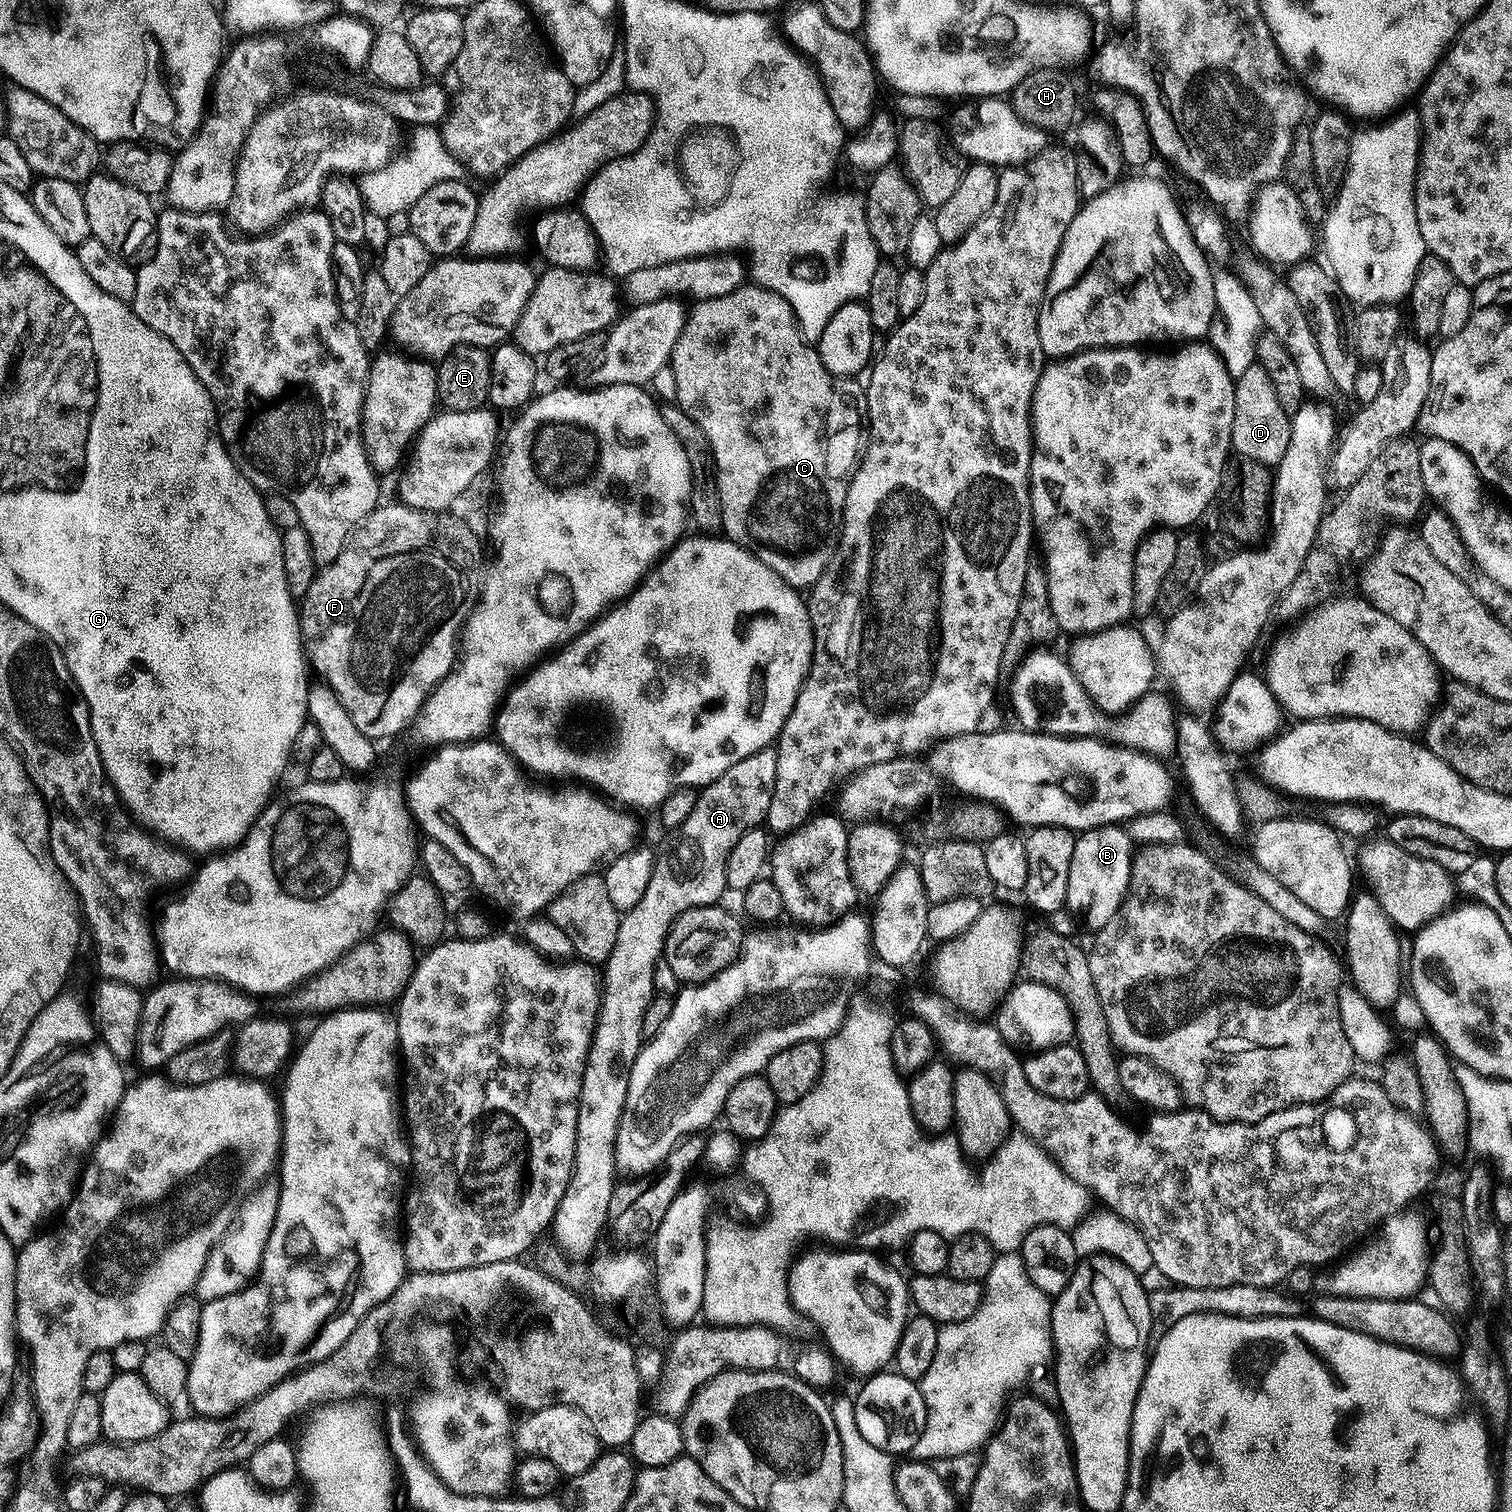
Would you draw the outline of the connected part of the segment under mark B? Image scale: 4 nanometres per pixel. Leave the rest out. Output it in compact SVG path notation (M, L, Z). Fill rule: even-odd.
M1107 824L1101 828L1088 828L1079 833L1074 846L1074 858L1070 858L1070 883L1066 885L1066 908L1073 917L1084 916L1084 924L1092 934L1100 931L1110 918L1122 906L1124 896L1128 892L1128 883L1132 873L1132 857L1134 855L1134 841L1123 827Z

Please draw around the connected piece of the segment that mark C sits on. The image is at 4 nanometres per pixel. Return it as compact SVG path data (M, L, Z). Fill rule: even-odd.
M752 282L745 283L743 286L735 288L733 292L722 294L720 298L710 298L709 300L698 300L687 309L684 318L684 329L682 330L678 342L672 351L672 359L670 365L674 372L674 379L677 383L677 398L675 403L680 405L680 409L684 411L690 418L694 418L694 422L698 422L698 426L702 426L702 430L706 434L706 438L710 438L710 446L712 447L712 463L716 474L716 485L718 486L718 494L722 502L722 522L724 523L722 532L727 539L733 540L735 544L739 544L741 548L748 549L749 552L762 561L766 566L770 566L770 570L774 570L774 574L778 574L782 579L790 585L791 588L797 590L811 589L813 584L818 582L818 578L828 568L828 564L832 561L832 555L836 552L838 537L840 534L840 523L844 520L844 503L846 502L846 494L848 493L848 481L851 480L853 472L856 471L858 457L862 452L862 429L866 424L866 388L859 379L849 378L847 376L835 376L830 374L830 370L826 370L826 366L822 366L822 358L816 352L815 347L809 341L805 340L800 325L796 323L796 315L790 306L790 302L786 302L786 298L782 298L777 293L769 289L761 288Z

